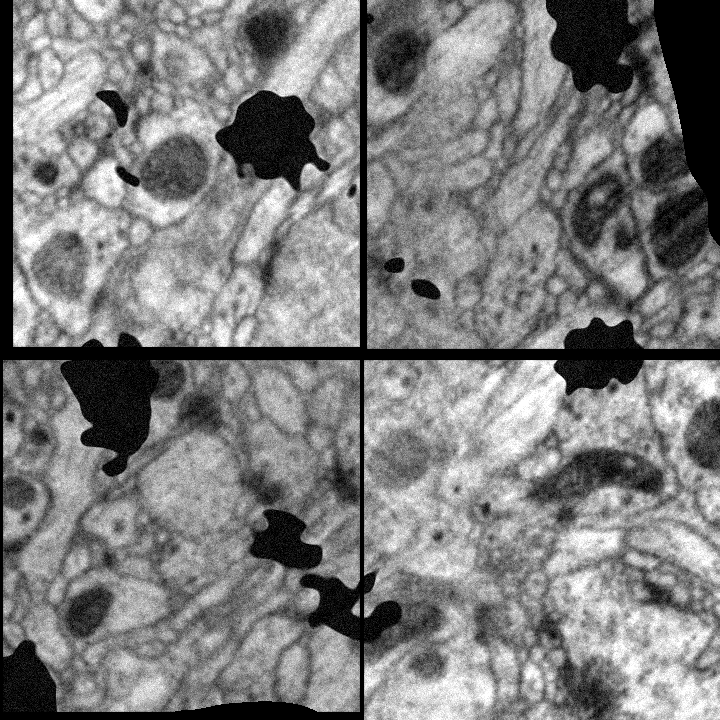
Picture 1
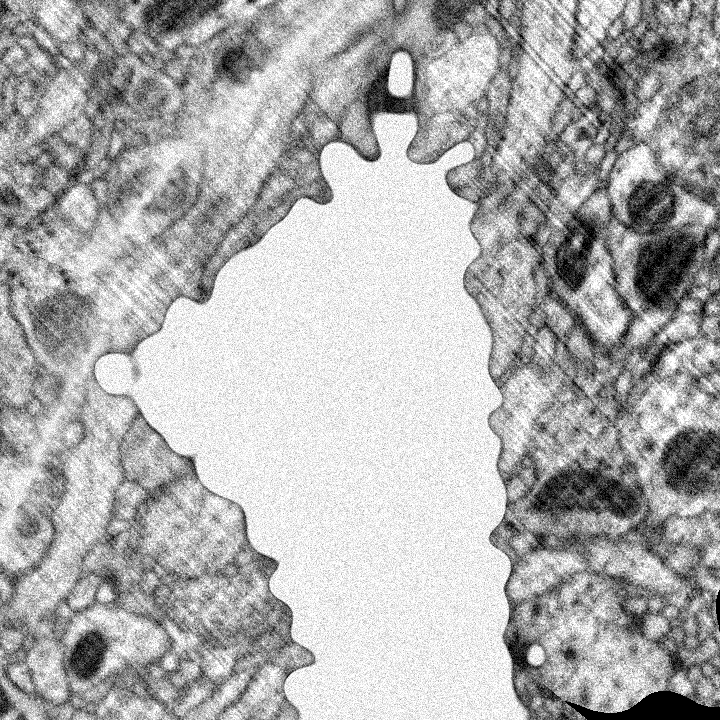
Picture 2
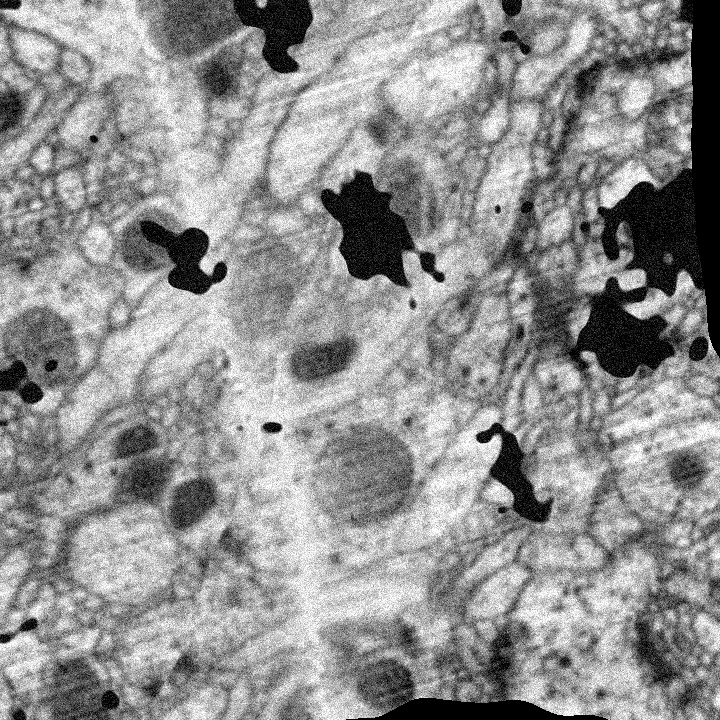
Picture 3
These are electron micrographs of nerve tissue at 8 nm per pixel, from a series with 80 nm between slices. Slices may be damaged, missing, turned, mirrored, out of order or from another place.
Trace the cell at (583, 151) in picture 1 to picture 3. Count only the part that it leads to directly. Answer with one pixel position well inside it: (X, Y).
(558, 227)

